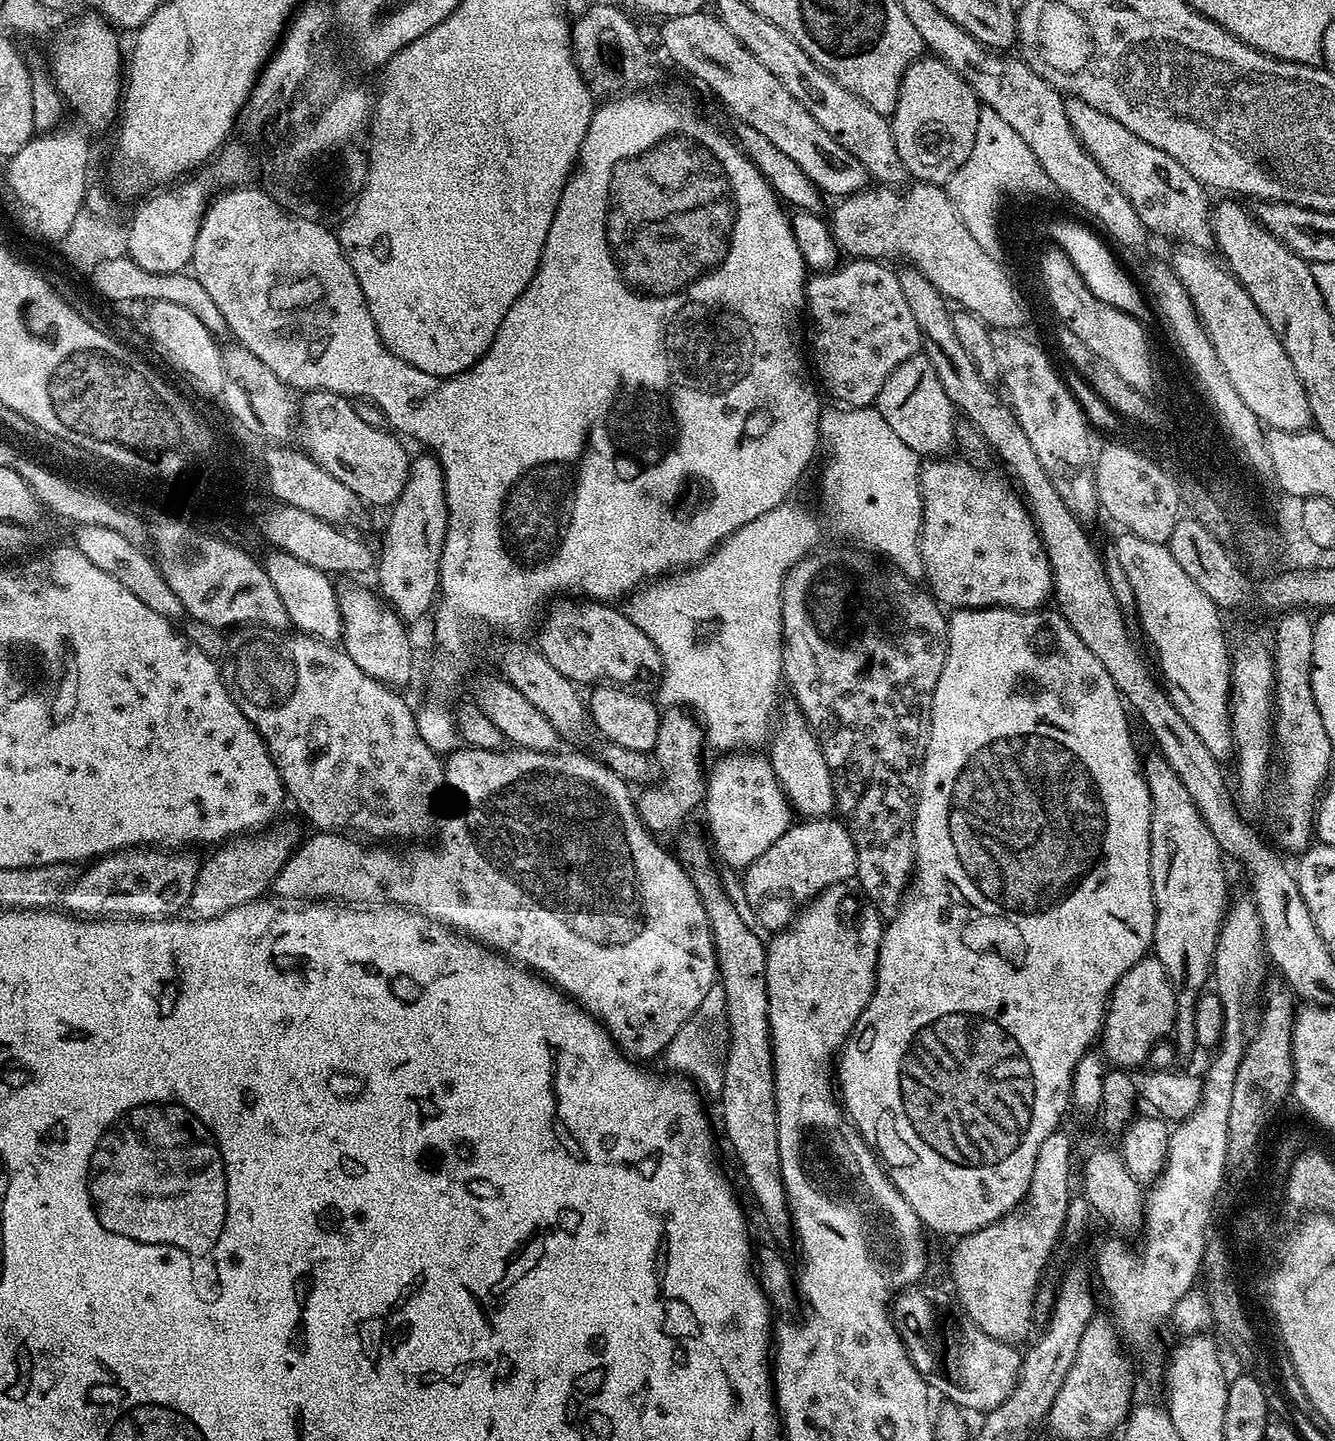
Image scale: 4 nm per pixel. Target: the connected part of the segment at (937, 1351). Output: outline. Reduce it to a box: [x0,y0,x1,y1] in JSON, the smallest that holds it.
[890,1284,1023,1414]

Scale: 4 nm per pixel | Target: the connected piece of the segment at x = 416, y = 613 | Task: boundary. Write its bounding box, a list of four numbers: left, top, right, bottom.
[374,455,448,622]

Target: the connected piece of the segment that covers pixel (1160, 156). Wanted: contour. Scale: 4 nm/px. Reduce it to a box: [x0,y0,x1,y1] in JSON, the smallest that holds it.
[1066,96,1214,250]

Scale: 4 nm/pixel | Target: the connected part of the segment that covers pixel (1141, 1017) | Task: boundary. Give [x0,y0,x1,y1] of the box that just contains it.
[1102,954,1175,1069]

